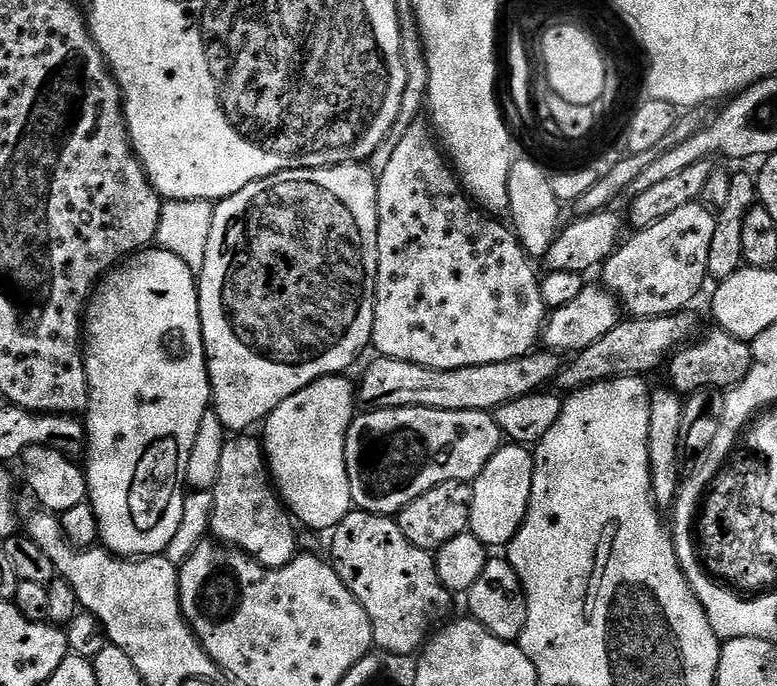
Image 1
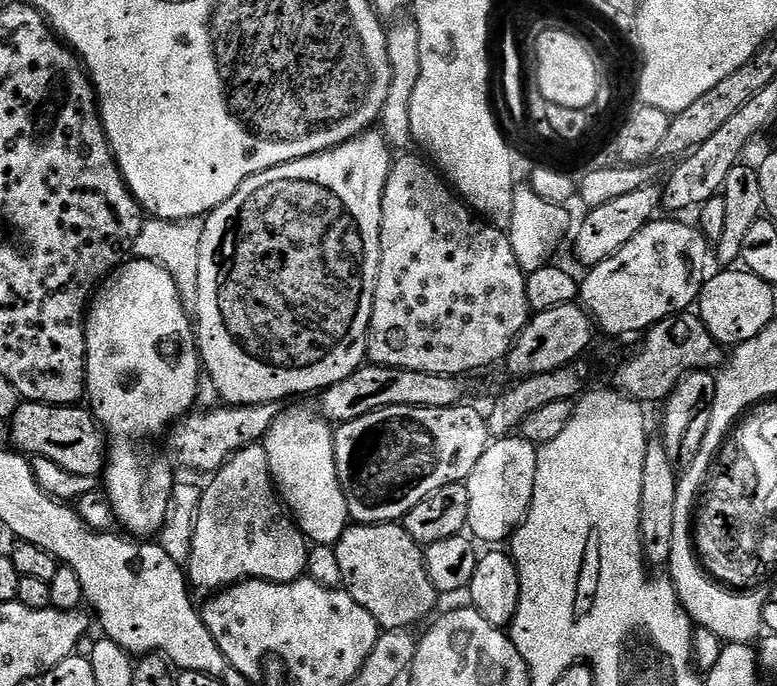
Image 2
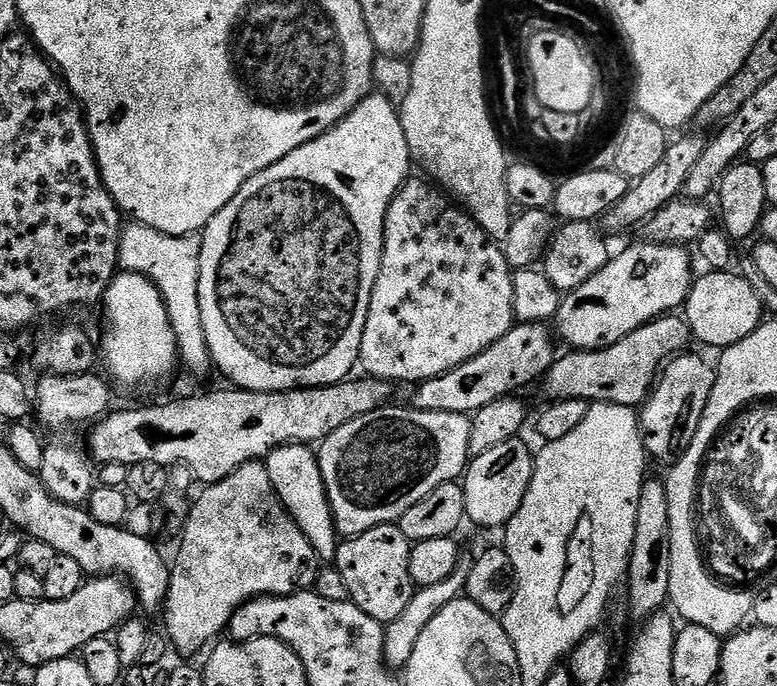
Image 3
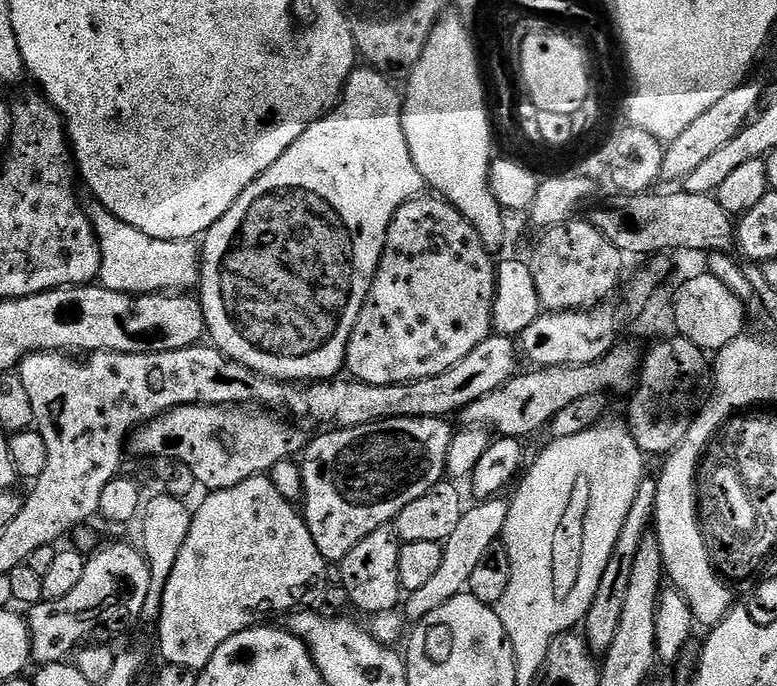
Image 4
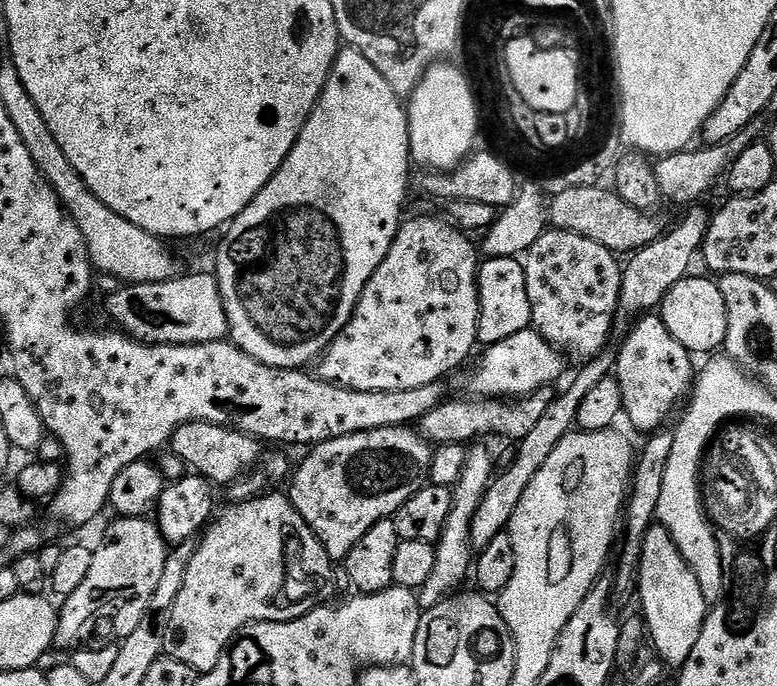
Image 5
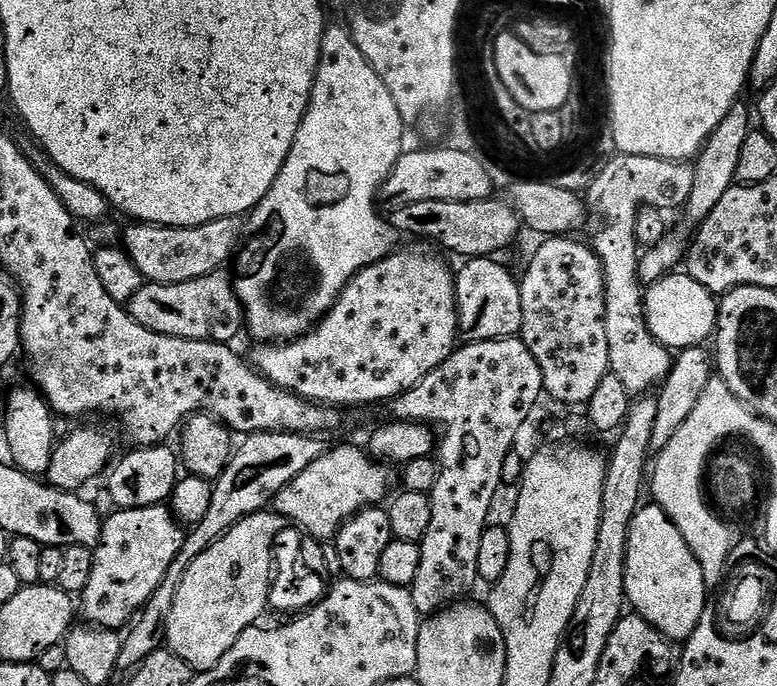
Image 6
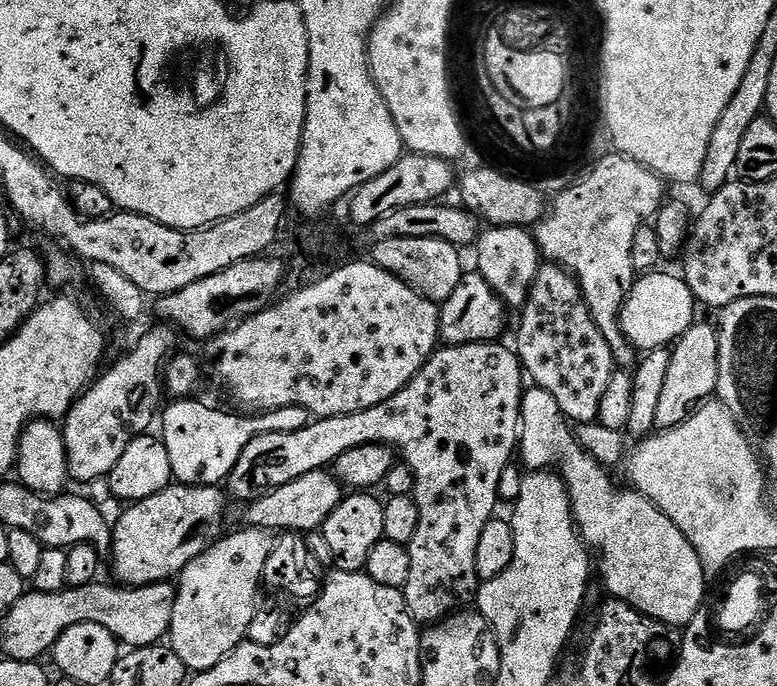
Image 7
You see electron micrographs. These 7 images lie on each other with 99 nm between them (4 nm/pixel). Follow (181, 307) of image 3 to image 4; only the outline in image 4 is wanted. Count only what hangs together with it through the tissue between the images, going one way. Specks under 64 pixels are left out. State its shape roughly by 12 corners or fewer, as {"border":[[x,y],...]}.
{"border":[[86,211],[102,254],[99,287],[184,294],[199,285],[196,240],[150,238]]}

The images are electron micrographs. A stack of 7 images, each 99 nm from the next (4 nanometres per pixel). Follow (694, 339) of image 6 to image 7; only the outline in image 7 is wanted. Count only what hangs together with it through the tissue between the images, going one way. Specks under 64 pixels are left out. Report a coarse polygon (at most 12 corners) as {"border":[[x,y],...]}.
{"border":[[643,273],[620,325],[641,353],[675,345],[697,323],[683,275]]}

